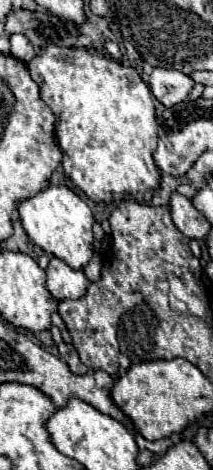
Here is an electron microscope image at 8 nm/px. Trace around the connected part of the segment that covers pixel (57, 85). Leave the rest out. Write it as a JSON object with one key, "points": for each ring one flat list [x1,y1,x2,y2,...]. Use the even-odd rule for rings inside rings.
{"points":[[59,45,41,49,27,67,33,81,41,87,41,99,57,117,57,141,69,157,63,159,63,171,73,185,95,203,112,203,115,195,130,195,139,203,149,203,161,181,153,159,157,117,151,91,139,73,93,47,73,49]]}

